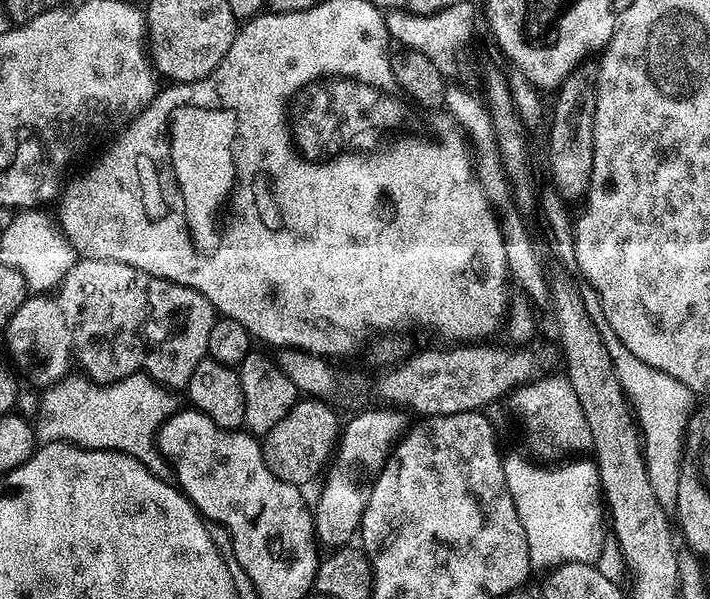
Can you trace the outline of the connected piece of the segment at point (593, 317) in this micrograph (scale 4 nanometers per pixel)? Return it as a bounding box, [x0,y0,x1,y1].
[575,279,694,509]

